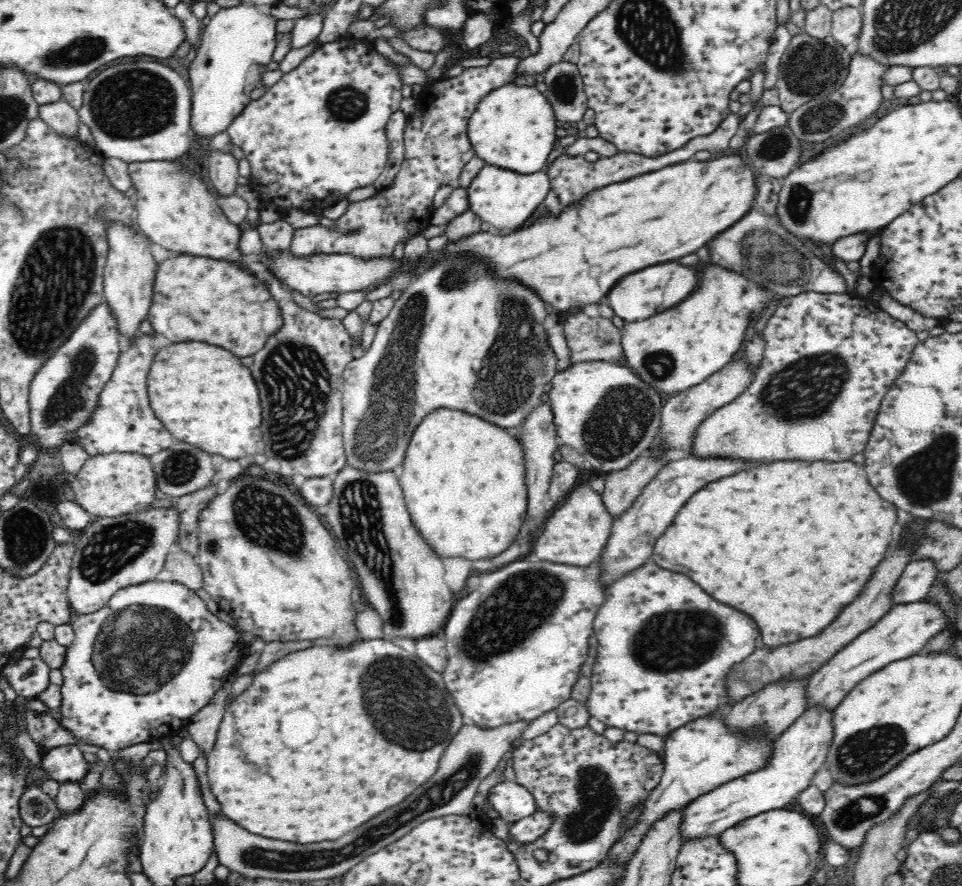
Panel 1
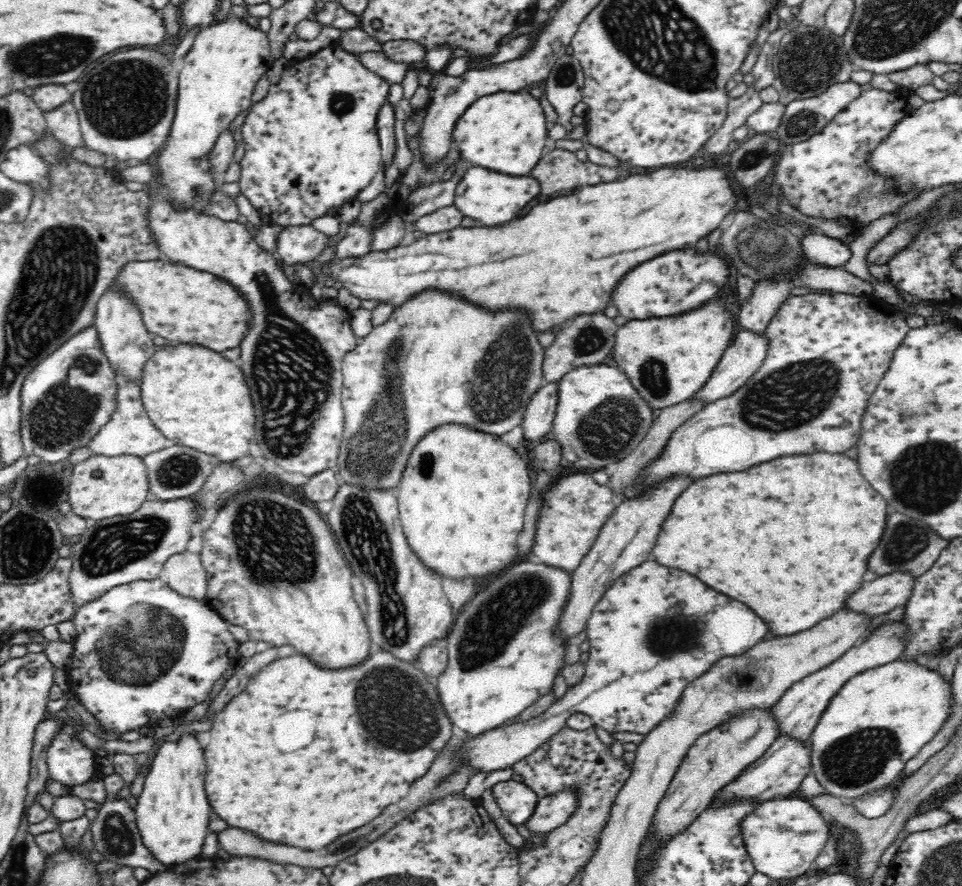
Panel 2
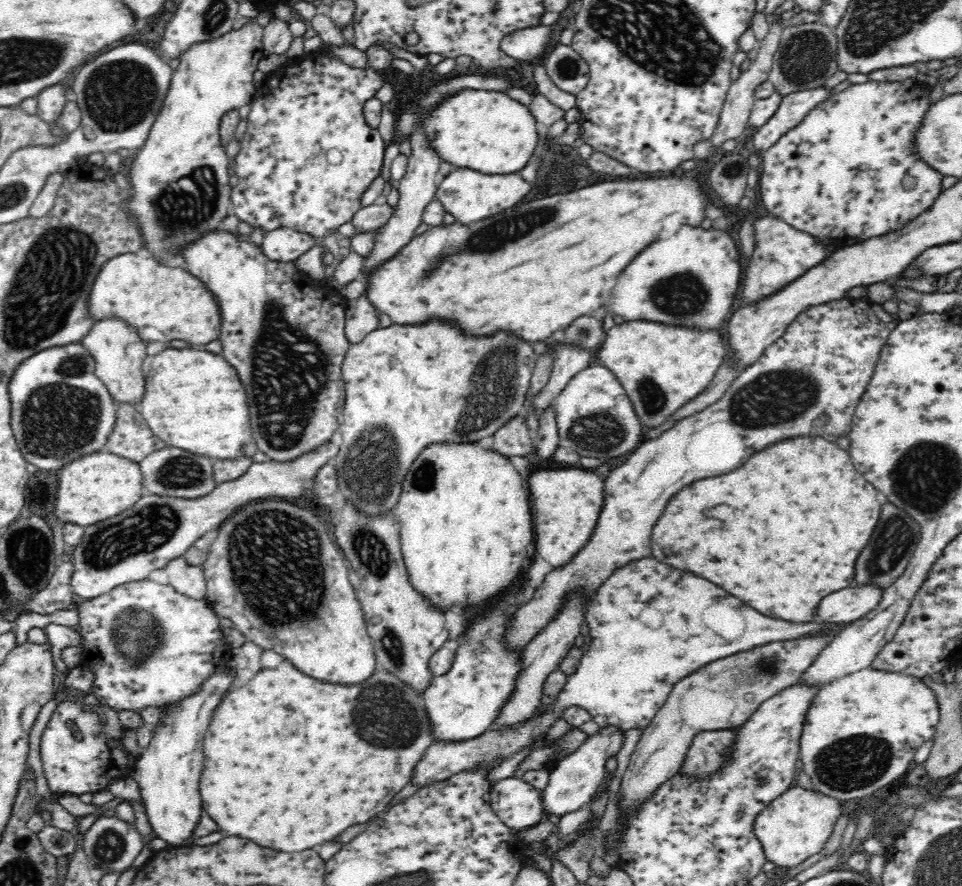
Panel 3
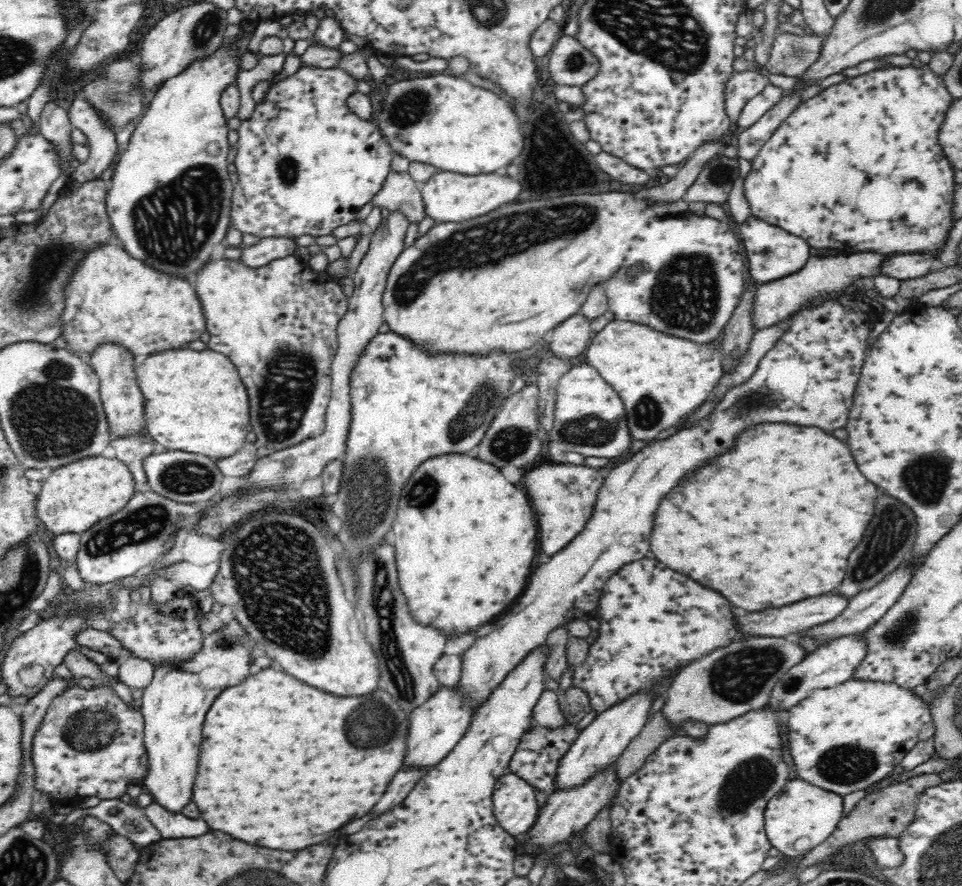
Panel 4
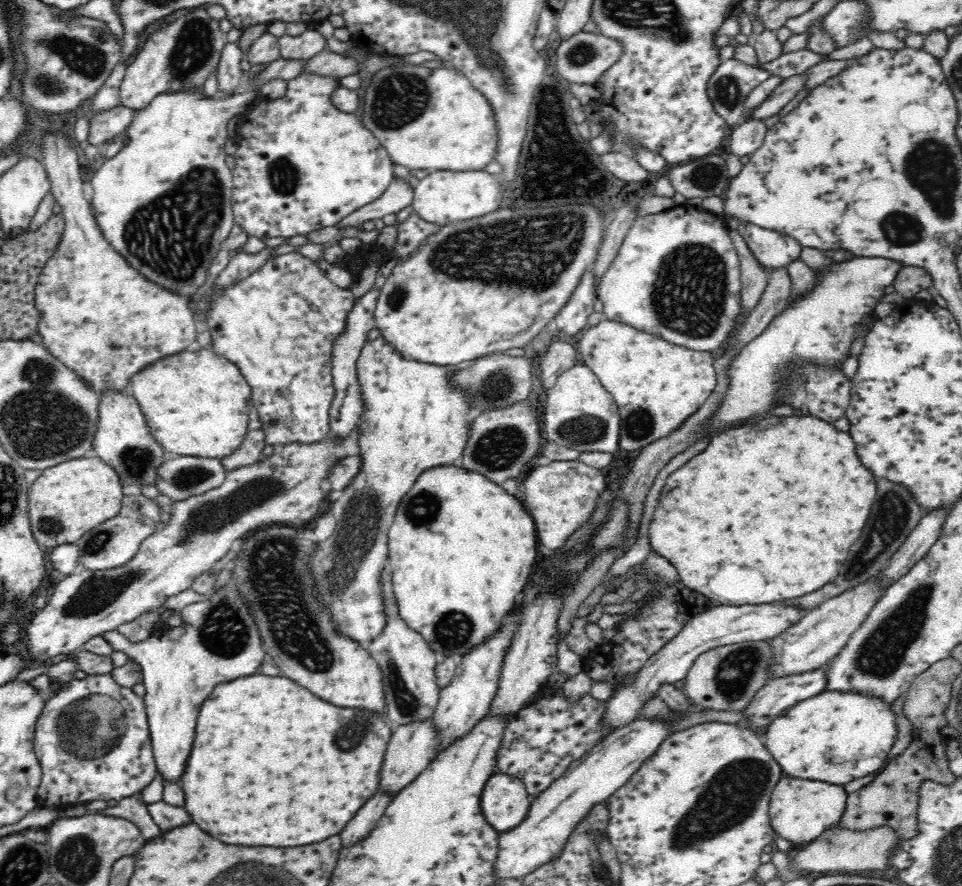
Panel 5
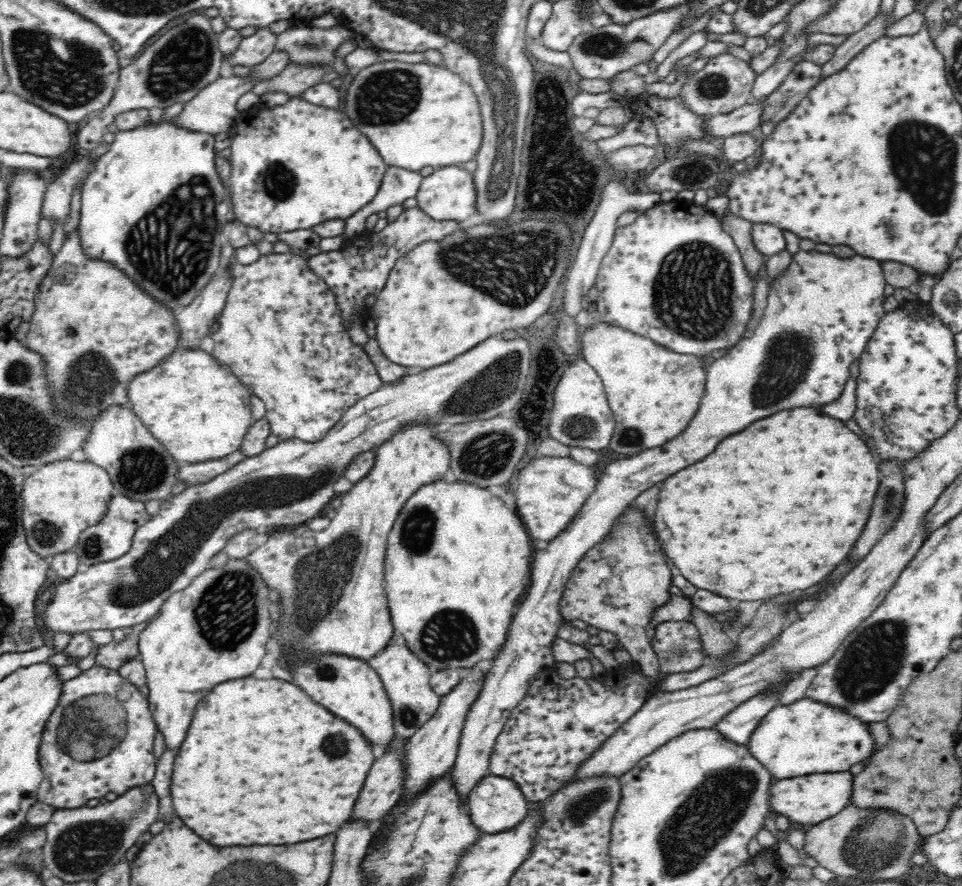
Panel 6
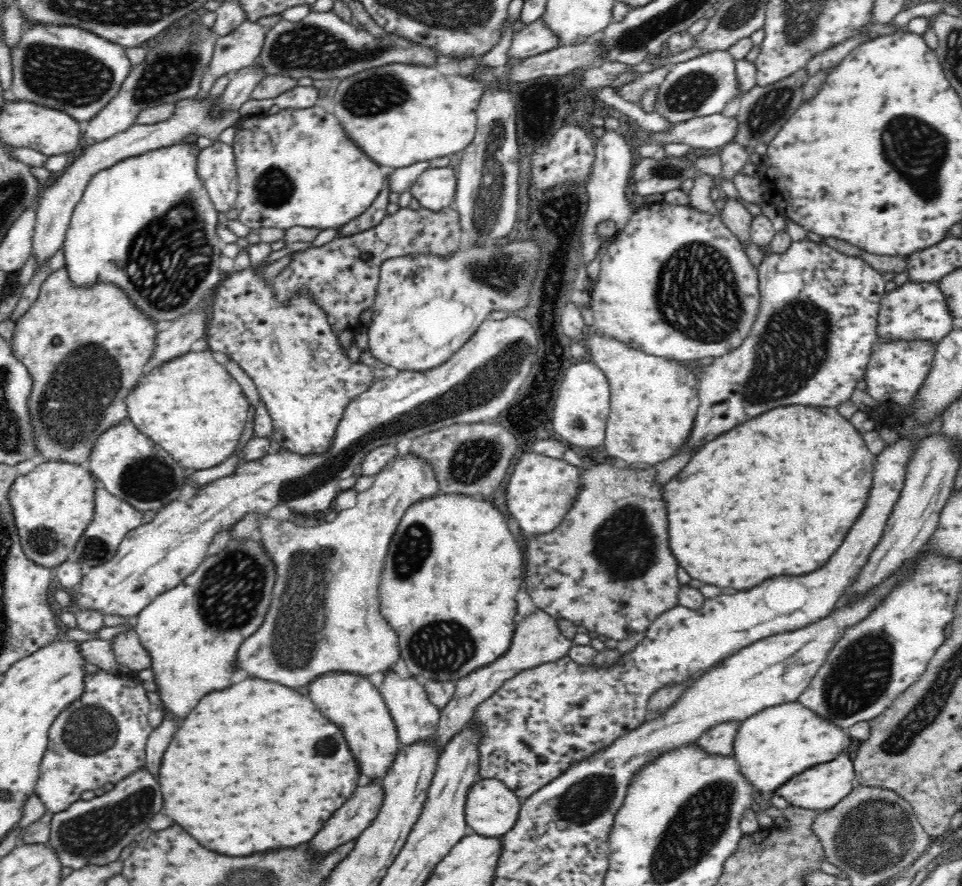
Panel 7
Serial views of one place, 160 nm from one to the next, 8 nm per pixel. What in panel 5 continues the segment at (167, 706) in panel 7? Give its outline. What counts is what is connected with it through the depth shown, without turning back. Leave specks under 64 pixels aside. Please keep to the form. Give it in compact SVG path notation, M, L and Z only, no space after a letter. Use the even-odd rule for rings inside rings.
M226 586L218 592L210 591L209 594L212 596L210 600L187 605L181 610L182 618L186 621L184 628L172 627L172 630L162 632L160 636L152 635L143 641L130 641L117 630L100 635L110 643L112 650L124 652L129 659L141 666L142 683L147 691L143 702L149 724L150 744L156 770L164 783L178 782L178 778L186 770L186 762L196 736L196 718L206 696L210 696L210 692L222 682L256 674L264 658L260 634L256 630L252 614L244 606L234 586Z

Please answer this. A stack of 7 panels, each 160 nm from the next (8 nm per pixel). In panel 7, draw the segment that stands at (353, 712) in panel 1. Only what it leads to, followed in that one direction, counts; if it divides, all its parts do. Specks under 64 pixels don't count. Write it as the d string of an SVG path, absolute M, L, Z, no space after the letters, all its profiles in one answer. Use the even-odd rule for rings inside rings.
M248 678L244 682L232 684L226 690L216 690L212 694L206 694L202 702L188 714L188 718L182 722L178 732L174 734L174 740L170 742L166 754L164 754L164 766L160 768L160 786L164 794L164 810L166 814L180 824L190 836L194 836L202 846L216 850L220 854L228 856L248 856L248 854L258 854L258 852L268 852L280 846L298 846L304 842L310 842L320 828L330 820L330 816L352 796L352 792L358 788L358 778L361 770L354 760L354 756L348 748L348 742L344 740L342 730L332 724L328 718L324 718L312 704L312 700L288 686L282 686L278 682L264 682L258 678Z

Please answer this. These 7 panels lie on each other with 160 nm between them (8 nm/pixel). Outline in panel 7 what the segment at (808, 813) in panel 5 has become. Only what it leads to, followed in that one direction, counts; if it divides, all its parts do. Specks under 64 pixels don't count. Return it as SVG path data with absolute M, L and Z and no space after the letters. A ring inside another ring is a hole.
M846 753L830 762L813 766L806 772L797 774L792 780L788 780L784 786L780 786L780 790L775 790L774 794L787 800L789 805L820 813L833 809L836 804L855 789L856 785L853 762Z

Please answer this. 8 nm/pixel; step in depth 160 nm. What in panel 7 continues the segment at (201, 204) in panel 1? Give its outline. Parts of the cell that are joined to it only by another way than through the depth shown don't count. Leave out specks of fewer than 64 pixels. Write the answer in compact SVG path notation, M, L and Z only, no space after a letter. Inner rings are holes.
M274 261L251 264L246 270L237 270L223 277L213 298L213 318L207 324L209 346L214 352L227 354L230 360L252 378L259 396L273 422L273 438L281 448L298 454L318 454L328 450L343 412L348 403L368 390L379 374L372 366L352 362L332 330L326 311L307 290L296 290L288 300L279 300L273 290L273 279L264 278L265 270Z

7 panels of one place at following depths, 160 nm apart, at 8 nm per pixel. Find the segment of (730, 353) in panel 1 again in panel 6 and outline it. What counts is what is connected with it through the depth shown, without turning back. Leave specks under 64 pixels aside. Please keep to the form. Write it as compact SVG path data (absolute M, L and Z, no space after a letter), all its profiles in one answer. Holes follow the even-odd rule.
M600 320L586 328L581 337L581 345L584 361L600 375L615 418L616 431L608 448L618 454L633 456L644 449L662 446L686 430L699 409L705 391L707 369L700 356L674 352L651 338Z

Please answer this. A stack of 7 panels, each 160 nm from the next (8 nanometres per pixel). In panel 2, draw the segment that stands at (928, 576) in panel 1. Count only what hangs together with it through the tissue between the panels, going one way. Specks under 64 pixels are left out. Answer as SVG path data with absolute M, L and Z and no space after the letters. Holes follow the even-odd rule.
M901 571L880 576L874 582L864 582L862 588L852 594L846 608L876 617L905 607L914 594L916 579L912 573Z

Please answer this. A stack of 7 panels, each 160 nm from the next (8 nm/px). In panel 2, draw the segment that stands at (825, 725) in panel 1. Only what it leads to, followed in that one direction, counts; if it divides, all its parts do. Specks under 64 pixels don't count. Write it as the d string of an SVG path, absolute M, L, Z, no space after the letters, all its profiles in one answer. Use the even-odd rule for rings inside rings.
M782 734L770 745L770 748L752 762L746 770L736 780L723 786L712 798L708 807L731 807L738 801L740 803L760 804L772 799L783 799L798 795L802 781L810 774L811 763L811 743L809 740L799 740L795 736Z

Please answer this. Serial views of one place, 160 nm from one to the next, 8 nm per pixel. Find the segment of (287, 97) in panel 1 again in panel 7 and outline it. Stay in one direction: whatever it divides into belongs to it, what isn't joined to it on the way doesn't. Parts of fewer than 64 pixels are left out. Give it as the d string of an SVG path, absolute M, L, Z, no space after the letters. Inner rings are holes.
M322 106L304 109L281 109L277 114L252 115L236 122L233 142L237 168L237 199L239 221L258 230L278 228L288 230L294 226L318 228L343 227L360 217L385 187L386 169L368 158L344 132L338 118Z

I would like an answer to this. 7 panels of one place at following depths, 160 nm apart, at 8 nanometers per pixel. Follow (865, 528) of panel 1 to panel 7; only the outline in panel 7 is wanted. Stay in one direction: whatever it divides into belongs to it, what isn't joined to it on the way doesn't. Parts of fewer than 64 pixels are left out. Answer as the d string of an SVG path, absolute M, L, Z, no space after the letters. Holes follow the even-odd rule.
M784 406L707 442L678 476L662 486L672 554L692 579L721 589L746 590L768 578L818 570L840 548L866 506L877 457L870 453L862 435L873 429L873 420L862 411L848 422L836 407Z

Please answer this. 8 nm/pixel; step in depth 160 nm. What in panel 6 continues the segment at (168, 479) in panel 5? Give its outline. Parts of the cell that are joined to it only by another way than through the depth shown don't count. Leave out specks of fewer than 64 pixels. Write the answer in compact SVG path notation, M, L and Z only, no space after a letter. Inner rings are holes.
M232 452L232 454L228 454L224 458L216 458L216 460L194 462L194 464L187 462L186 465L180 466L176 470L176 480L177 482L184 482L186 486L204 484L230 470L245 458L246 455L242 452Z

